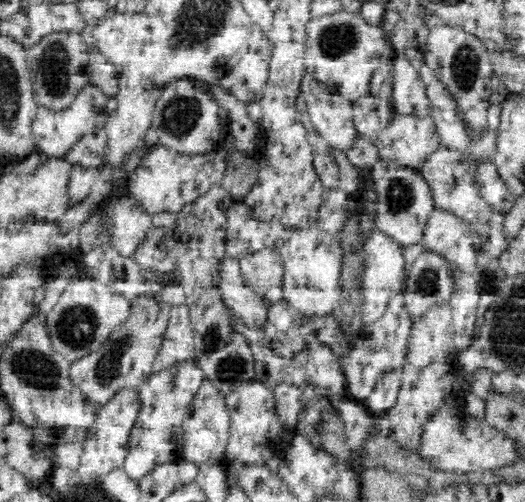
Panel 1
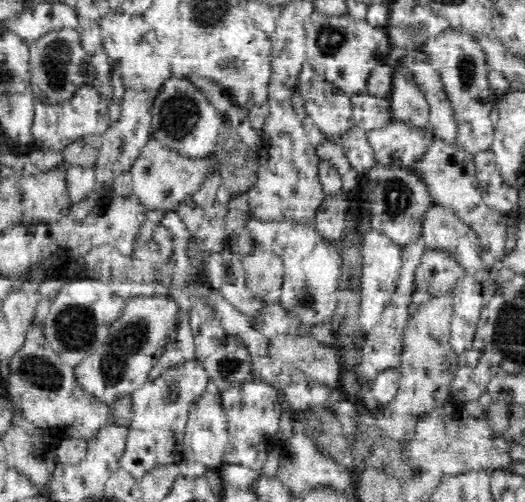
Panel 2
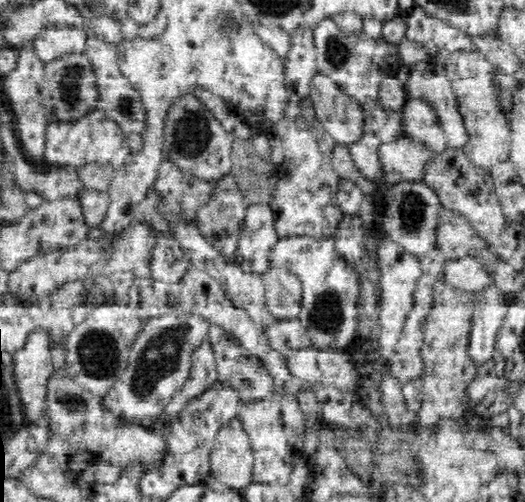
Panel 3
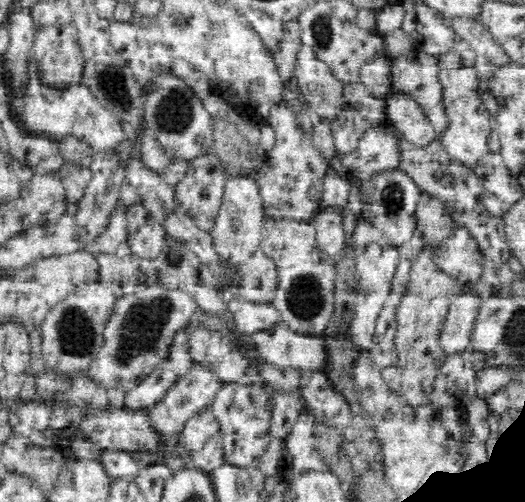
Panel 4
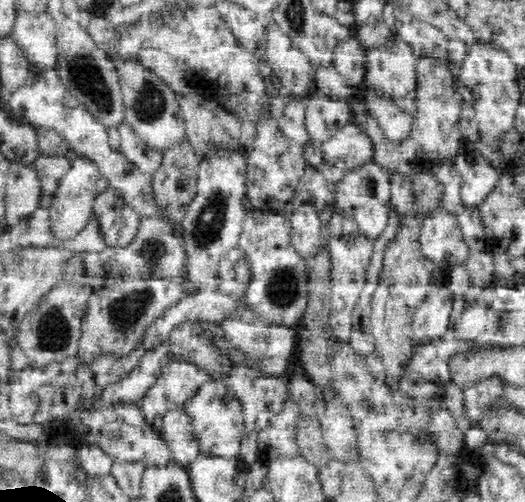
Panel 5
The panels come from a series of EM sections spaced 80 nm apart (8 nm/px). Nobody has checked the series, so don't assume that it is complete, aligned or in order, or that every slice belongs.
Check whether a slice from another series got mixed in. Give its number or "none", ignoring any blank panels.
none

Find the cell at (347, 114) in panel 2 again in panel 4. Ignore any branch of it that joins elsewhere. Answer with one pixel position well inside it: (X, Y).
(316, 81)

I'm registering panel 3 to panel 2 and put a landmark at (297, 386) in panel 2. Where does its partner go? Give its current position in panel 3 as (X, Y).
(322, 402)

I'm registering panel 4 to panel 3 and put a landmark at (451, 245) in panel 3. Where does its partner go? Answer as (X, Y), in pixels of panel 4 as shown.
(432, 234)

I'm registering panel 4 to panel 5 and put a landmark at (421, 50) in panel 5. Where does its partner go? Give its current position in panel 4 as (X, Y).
(446, 61)

